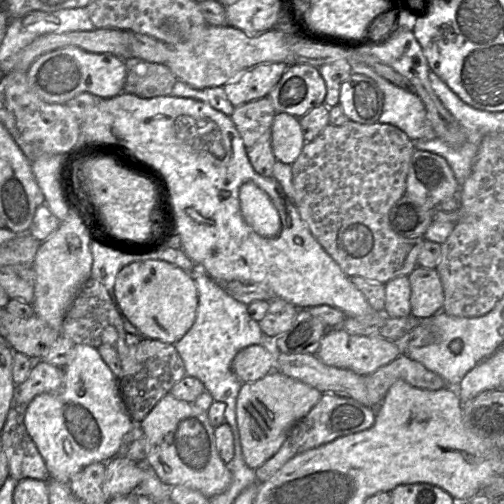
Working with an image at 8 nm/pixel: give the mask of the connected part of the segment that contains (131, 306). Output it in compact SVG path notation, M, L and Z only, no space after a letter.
M143 260L122 268L114 286L119 311L139 330L142 338L175 344L191 328L198 308L193 278L181 268L162 260Z

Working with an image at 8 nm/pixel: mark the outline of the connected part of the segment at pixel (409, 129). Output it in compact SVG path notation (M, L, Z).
M350 63L352 74L373 79L383 93L380 124L390 124L403 131L412 141L436 138L427 118L426 108L413 90L402 89L378 75L363 63Z

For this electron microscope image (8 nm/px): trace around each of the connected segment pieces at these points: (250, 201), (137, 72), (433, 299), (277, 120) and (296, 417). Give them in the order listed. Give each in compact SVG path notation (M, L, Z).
M252 181L239 190L240 213L245 222L264 238L276 237L281 231L279 213L269 195Z
M131 57L125 62L123 91L141 98L170 95L178 80L167 64Z
M416 266L408 275L408 279L411 287L410 305L412 316L421 320L424 318L430 318L442 311L444 304L444 291L436 269Z
M277 112L271 126L271 147L276 160L292 165L305 143L299 118Z
M275 369L262 379L243 383L237 397L236 420L246 464L255 470L274 456L292 427L310 412L321 396L316 388Z

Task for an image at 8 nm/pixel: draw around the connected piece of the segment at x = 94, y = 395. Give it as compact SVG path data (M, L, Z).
M76 344L74 358L64 367L64 371L62 391L37 395L26 410L25 426L46 463L50 478L70 483L71 478L89 464L108 462L117 455L122 439L130 430L133 419L122 398L118 378L102 359L97 348Z

